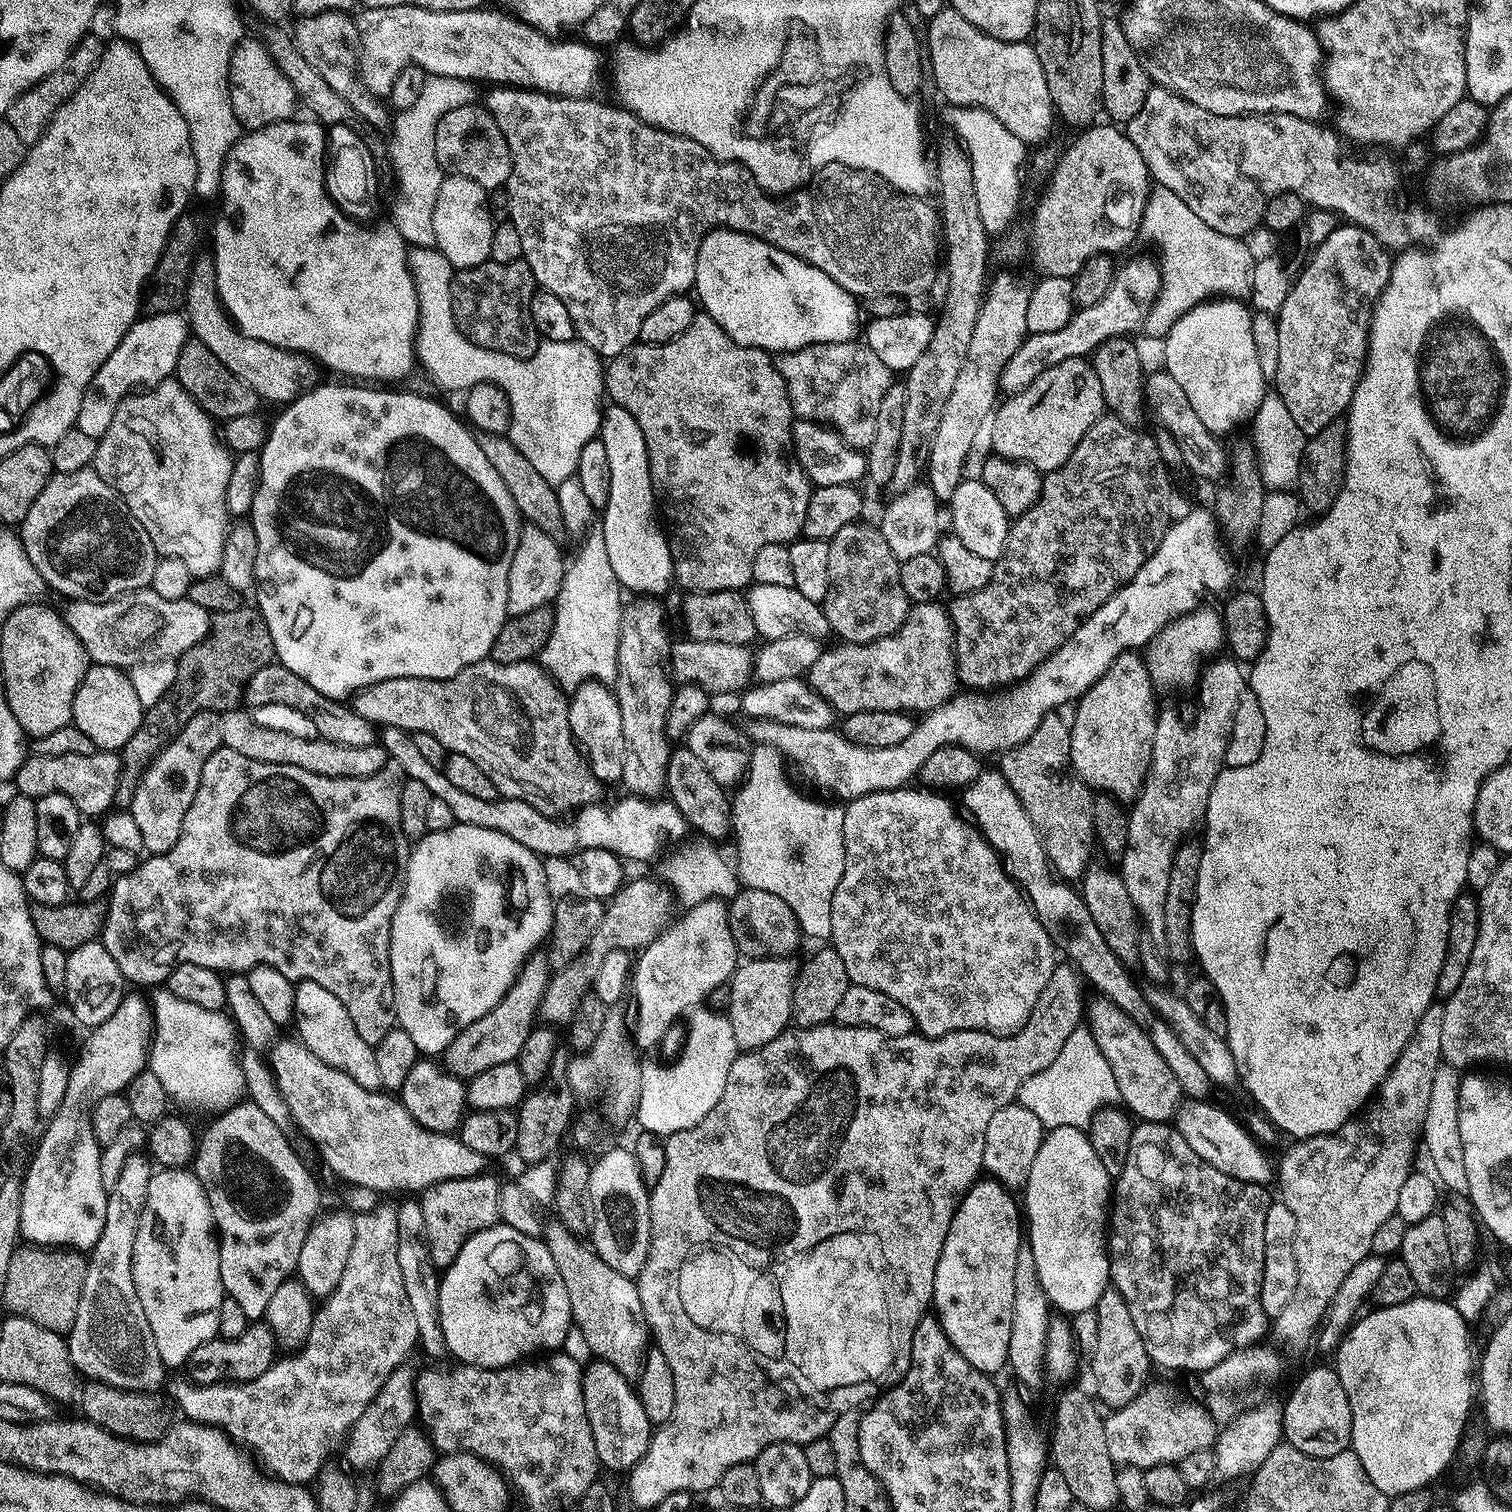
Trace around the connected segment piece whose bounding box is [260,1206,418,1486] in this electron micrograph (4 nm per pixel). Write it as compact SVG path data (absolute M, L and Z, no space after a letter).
M376 1208L373 1212L368 1212L365 1216L357 1215L355 1217L356 1223L356 1237L350 1249L350 1256L342 1270L341 1281L338 1282L336 1289L333 1290L326 1299L324 1304L315 1309L315 1316L313 1324L303 1341L304 1349L293 1358L288 1364L288 1369L285 1370L284 1376L280 1376L276 1380L276 1404L268 1404L260 1412L260 1432L268 1439L268 1464L273 1468L275 1475L283 1480L289 1486L295 1484L304 1484L307 1480L315 1481L321 1475L322 1469L320 1464L324 1464L328 1460L328 1455L332 1451L341 1447L342 1441L351 1432L354 1422L358 1422L362 1418L362 1414L368 1406L370 1406L373 1399L386 1382L386 1378L390 1378L390 1374L398 1367L405 1363L404 1359L412 1352L412 1347L417 1347L418 1341L418 1323L414 1318L414 1310L410 1308L410 1301L406 1296L406 1289L402 1282L402 1272L398 1266L398 1218L396 1217L397 1209L391 1208Z

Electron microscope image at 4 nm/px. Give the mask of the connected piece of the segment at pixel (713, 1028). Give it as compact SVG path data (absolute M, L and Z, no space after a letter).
M716 1014L711 1018L713 1020L689 1022L684 1053L673 1064L665 1068L642 1068L644 1085L634 1116L640 1119L639 1127L643 1131L653 1132L661 1138L670 1137L678 1130L686 1130L702 1122L702 1118L714 1110L718 1098L722 1098L722 1090L726 1090L726 1074L730 1074L730 1066L736 1060L738 1049L734 1026L727 1015Z

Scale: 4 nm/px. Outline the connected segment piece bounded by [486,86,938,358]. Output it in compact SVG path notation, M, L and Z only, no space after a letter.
M496 86L488 96L486 107L498 122L498 130L506 138L512 155L512 173L506 185L508 192L508 212L510 222L518 230L522 238L522 259L530 266L532 277L543 291L558 294L570 310L570 318L576 327L576 335L583 343L588 344L601 358L611 358L622 354L632 344L637 343L642 330L642 321L650 310L658 310L662 302L672 296L683 296L693 291L698 280L698 261L702 256L704 239L708 232L715 228L729 228L735 232L745 232L756 236L762 242L774 246L778 250L786 250L800 260L813 264L818 270L830 274L838 286L851 292L857 298L863 296L924 296L932 288L936 280L936 236L938 240L938 212L934 208L924 208L924 204L916 204L916 200L908 200L908 196L896 196L888 184L880 184L876 176L864 176L864 172L848 172L848 168L840 168L840 164L822 166L818 173L820 188L809 187L800 190L791 197L792 208L788 204L779 204L779 199L773 198L758 186L756 179L739 162L725 162L716 159L698 142L685 136L676 136L672 132L664 132L655 124L642 122L634 113L615 103L603 104L593 98L572 99L570 97L549 96L544 92Z

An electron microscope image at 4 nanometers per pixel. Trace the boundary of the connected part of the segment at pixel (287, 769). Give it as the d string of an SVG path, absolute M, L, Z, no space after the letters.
M223 746L210 754L210 758L206 758L206 766L202 766L198 794L194 794L193 804L190 810L186 810L178 842L165 853L149 855L146 860L141 859L134 871L127 872L125 876L117 876L111 881L110 895L106 900L108 916L104 919L102 942L110 958L118 962L118 970L122 970L125 981L129 985L148 984L155 968L168 970L177 964L211 968L220 974L246 974L251 968L265 964L281 972L287 980L309 980L322 986L322 990L330 990L330 994L334 994L334 998L338 998L342 1006L346 1006L346 1014L356 1036L373 1046L382 1042L382 1038L386 1038L386 1034L390 1034L390 1030L397 1027L390 970L390 930L392 919L400 909L400 896L406 883L403 875L395 876L396 855L400 852L400 843L405 843L406 840L400 829L401 783L401 773L392 766L385 766L382 771L362 778L323 776L310 774L310 770L302 770L298 766L258 762L254 758L246 758L246 754L238 754L238 750Z

